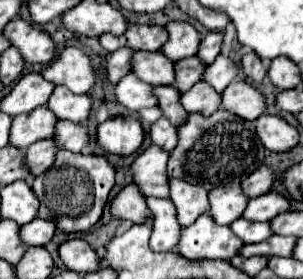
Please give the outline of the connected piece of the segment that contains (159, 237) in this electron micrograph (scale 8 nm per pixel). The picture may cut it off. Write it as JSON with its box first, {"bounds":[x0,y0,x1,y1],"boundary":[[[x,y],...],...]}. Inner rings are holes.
{"bounds":[146,199,182,251],"boundary":[[[146,199],[148,209],[152,211],[152,237],[150,249],[152,251],[174,251],[178,245],[178,235],[182,227],[176,221],[174,205],[170,199]]]}

